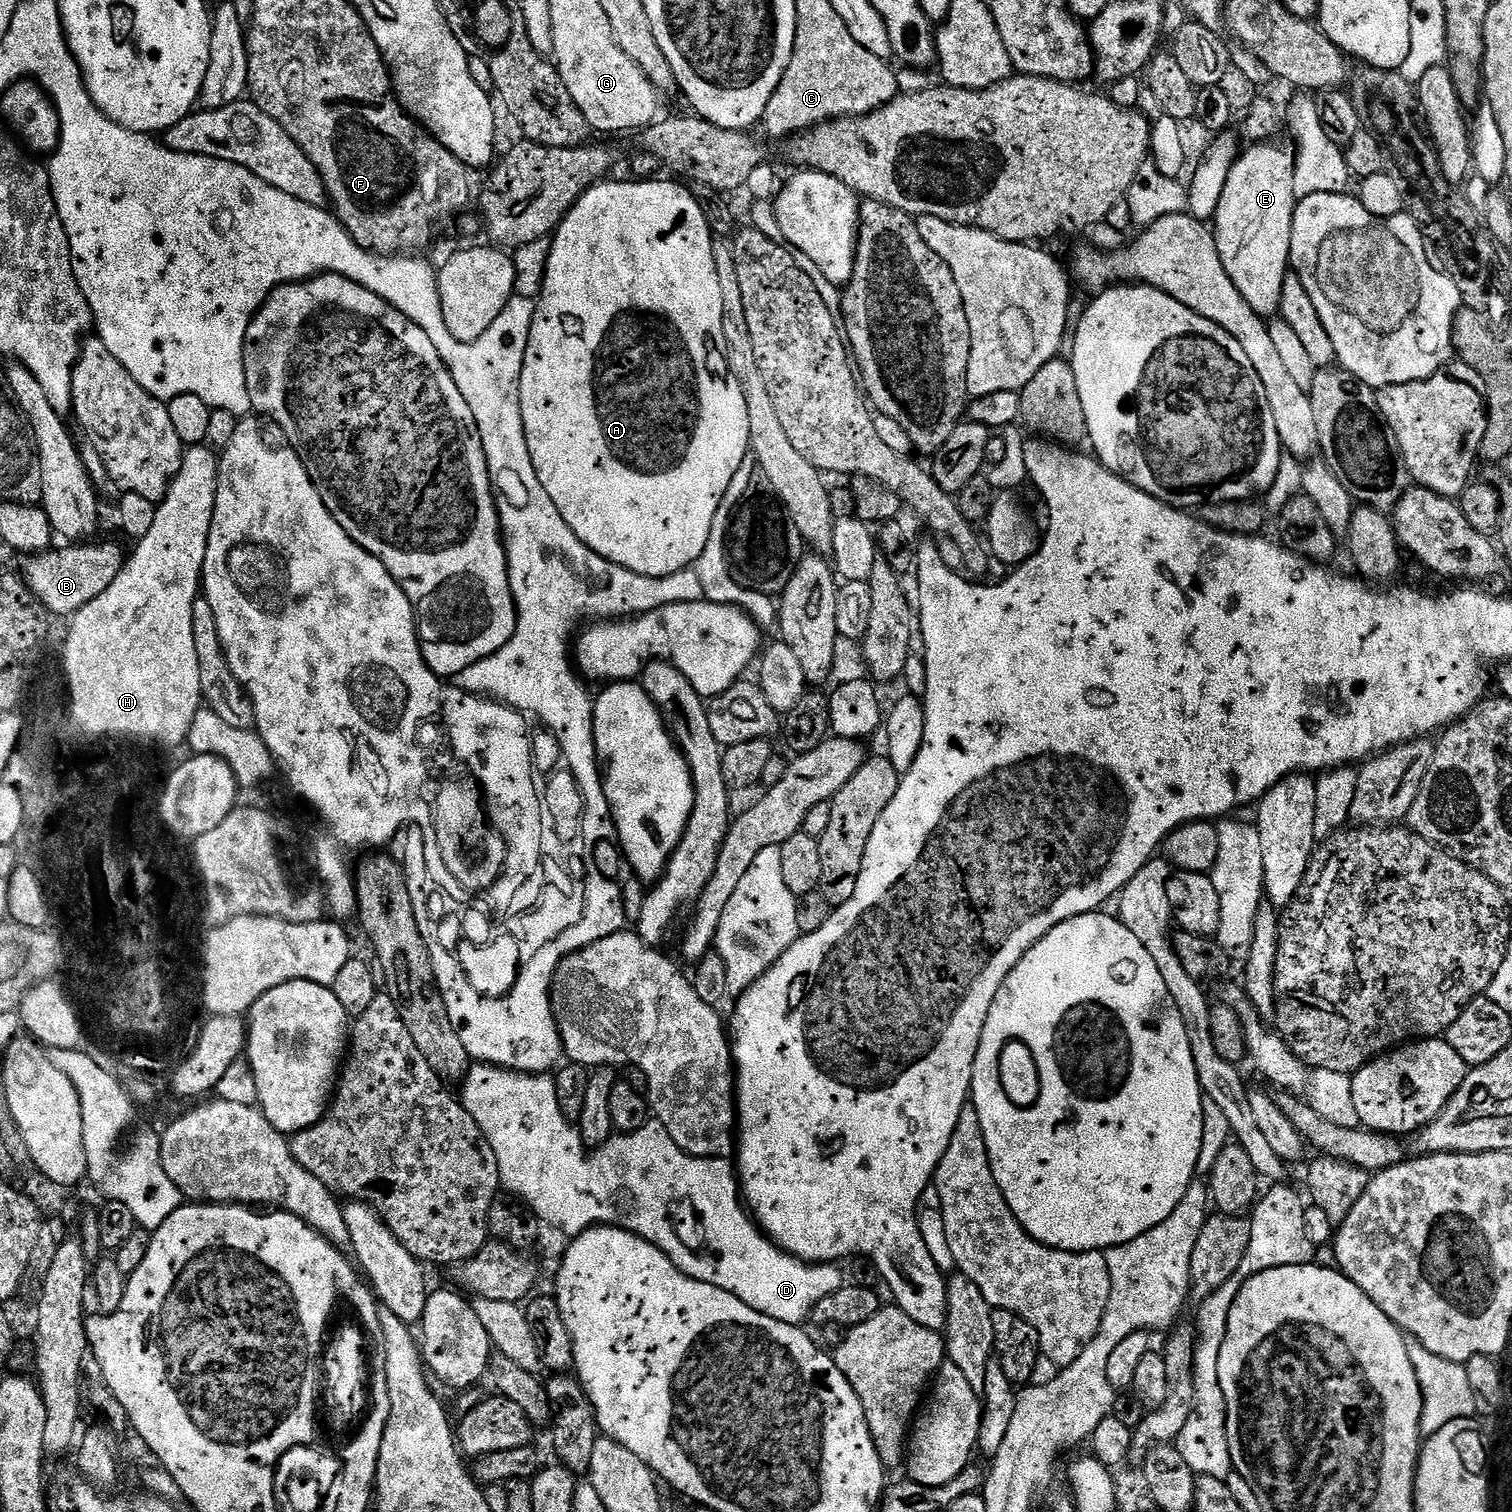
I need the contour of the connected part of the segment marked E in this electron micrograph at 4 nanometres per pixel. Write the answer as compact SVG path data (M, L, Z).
M1280 143L1253 144L1245 147L1245 152L1243 149L1237 155L1230 170L1230 178L1226 178L1226 187L1222 189L1222 202L1218 202L1218 210L1214 217L1218 254L1222 258L1226 274L1230 276L1230 282L1234 282L1238 294L1246 298L1250 310L1265 318L1275 317L1279 313L1282 282L1290 274L1292 219L1298 199L1294 194L1296 149L1287 143L1286 145Z

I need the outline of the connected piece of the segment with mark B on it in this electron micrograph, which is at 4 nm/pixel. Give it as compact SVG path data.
M80 542L75 546L64 546L68 548L57 547L55 550L34 552L23 557L24 581L53 617L70 618L75 612L82 610L82 606L94 602L94 598L103 594L124 568L126 552L122 549L115 548L112 544L88 543L92 542Z

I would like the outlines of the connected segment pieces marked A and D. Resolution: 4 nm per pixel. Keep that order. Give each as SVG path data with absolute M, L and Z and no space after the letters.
M605 179L603 182L593 184L586 189L576 200L572 209L564 215L560 225L554 229L551 237L552 249L548 252L548 261L544 264L544 281L540 284L540 297L536 300L536 308L531 309L532 325L530 326L530 338L526 342L526 358L520 375L520 409L522 410L522 426L526 430L526 446L530 450L530 462L534 462L534 470L538 474L538 482L542 482L542 490L550 494L550 502L558 506L558 514L574 530L594 554L602 554L610 562L618 566L626 566L626 570L634 570L643 576L665 576L666 574L678 574L678 570L690 568L695 565L696 559L706 548L706 542L710 536L714 514L717 513L719 503L726 494L730 480L741 466L745 455L750 452L750 410L746 410L746 398L742 394L742 386L738 381L730 379L728 370L728 357L724 355L724 339L722 338L722 290L718 286L718 270L714 270L714 250L712 242L714 233L711 226L706 222L706 214L702 214L702 206L692 196L691 191L683 183L673 182L671 179L635 179L612 180Z
M477 1063L469 1068L467 1076L462 1081L462 1087L464 1087L464 1096L462 1095L464 1109L472 1115L474 1122L478 1122L482 1134L494 1150L494 1158L498 1158L498 1170L503 1191L523 1201L527 1209L540 1220L541 1225L548 1227L549 1224L550 1227L565 1232L568 1238L581 1236L587 1228L594 1228L602 1224L611 1224L614 1228L625 1228L627 1232L632 1232L646 1242L658 1246L658 1250L662 1250L662 1254L666 1254L670 1258L670 1262L674 1262L674 1266L678 1266L678 1270L682 1270L690 1278L694 1278L698 1282L706 1282L710 1286L718 1286L722 1290L734 1294L742 1302L746 1302L746 1306L766 1314L778 1322L786 1322L787 1324L803 1325L805 1323L803 1320L807 1321L811 1317L812 1308L822 1298L826 1298L826 1294L834 1294L834 1290L844 1287L846 1277L836 1269L839 1267L835 1263L810 1264L807 1260L799 1260L789 1252L784 1252L773 1240L768 1239L760 1231L756 1221L752 1219L747 1207L742 1203L742 1189L738 1172L731 1159L723 1156L691 1156L686 1154L676 1145L674 1138L670 1138L670 1134L662 1127L659 1120L652 1118L638 1130L614 1134L599 1148L587 1152L586 1145L581 1140L573 1121L567 1120L558 1106L556 1081L551 1075L511 1072L508 1068L498 1068L495 1064Z

